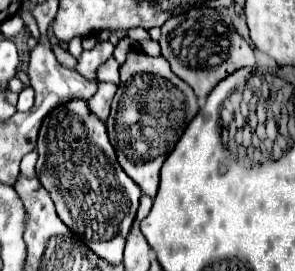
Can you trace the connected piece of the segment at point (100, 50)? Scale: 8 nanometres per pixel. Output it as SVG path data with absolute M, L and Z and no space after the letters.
M100 41L96 43L96 47L92 51L82 51L80 57L76 57L76 73L80 73L84 79L88 81L96 81L96 69L108 59L112 57L112 51L114 51L114 45L110 41Z

